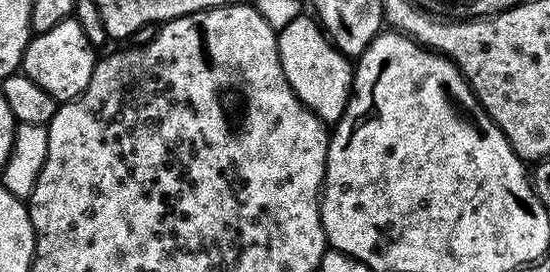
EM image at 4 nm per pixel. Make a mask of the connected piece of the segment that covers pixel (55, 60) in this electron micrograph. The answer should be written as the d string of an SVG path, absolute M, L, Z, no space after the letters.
M72 17L49 29L49 33L32 34L31 43L25 49L21 71L29 81L51 94L56 101L68 103L70 99L83 94L85 85L89 85L96 58L96 48L91 46L89 37L85 37L81 25Z

